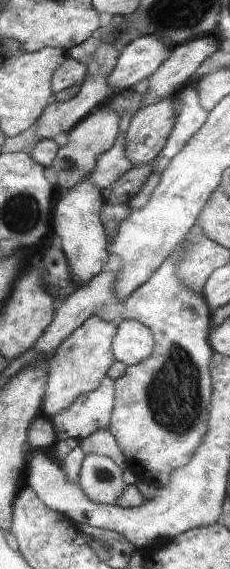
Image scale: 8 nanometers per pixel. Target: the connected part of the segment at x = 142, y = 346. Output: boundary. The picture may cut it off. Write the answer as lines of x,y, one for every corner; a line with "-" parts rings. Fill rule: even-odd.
122,320
113,337
113,355
127,366
141,364
154,353
153,331
142,322

